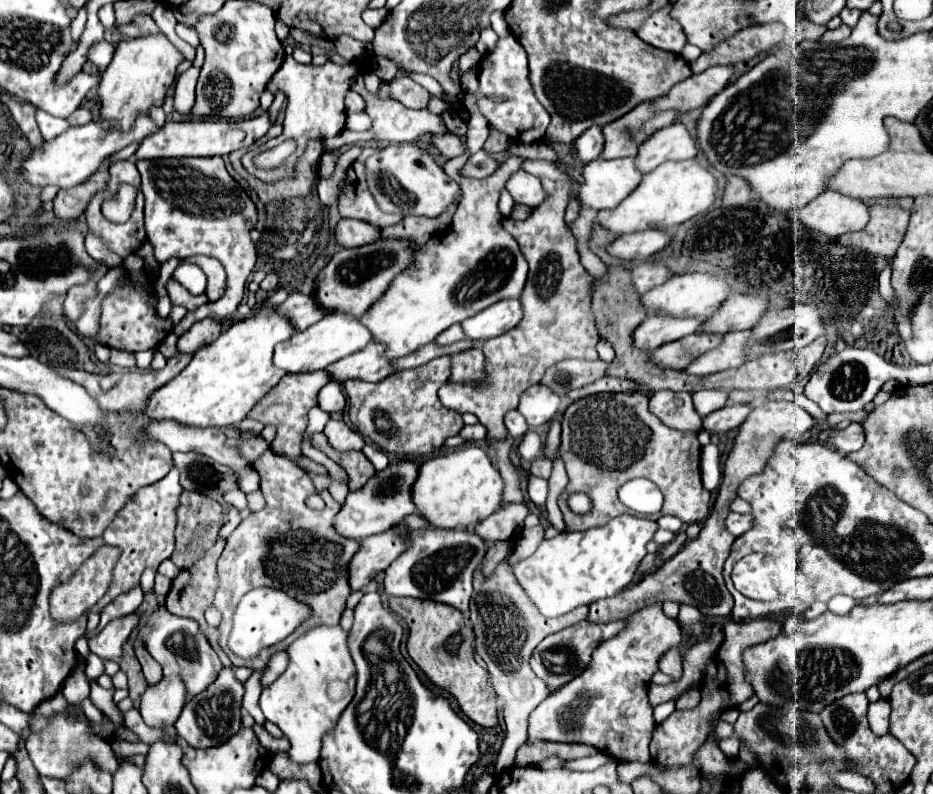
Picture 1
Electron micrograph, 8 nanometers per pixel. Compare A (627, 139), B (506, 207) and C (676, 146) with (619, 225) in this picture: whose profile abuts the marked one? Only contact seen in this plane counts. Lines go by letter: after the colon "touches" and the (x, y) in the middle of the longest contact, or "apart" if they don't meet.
A: apart
B: apart
C: touches (665, 162)

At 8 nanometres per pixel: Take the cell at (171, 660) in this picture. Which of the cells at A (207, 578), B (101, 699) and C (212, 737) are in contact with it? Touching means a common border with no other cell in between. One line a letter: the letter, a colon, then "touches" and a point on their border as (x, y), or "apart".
A: touches (200, 630)
B: apart
C: touches (207, 686)

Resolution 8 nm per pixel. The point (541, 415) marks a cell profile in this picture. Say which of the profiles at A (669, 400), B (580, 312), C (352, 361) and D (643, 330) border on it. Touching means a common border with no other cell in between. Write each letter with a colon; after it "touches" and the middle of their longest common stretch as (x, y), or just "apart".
A: apart
B: touches (523, 392)
C: apart
D: apart

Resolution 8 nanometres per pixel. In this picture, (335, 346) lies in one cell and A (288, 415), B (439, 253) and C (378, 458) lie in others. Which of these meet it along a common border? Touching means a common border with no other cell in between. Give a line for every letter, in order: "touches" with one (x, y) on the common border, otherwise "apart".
A: touches (305, 372)
B: touches (366, 328)
C: apart

